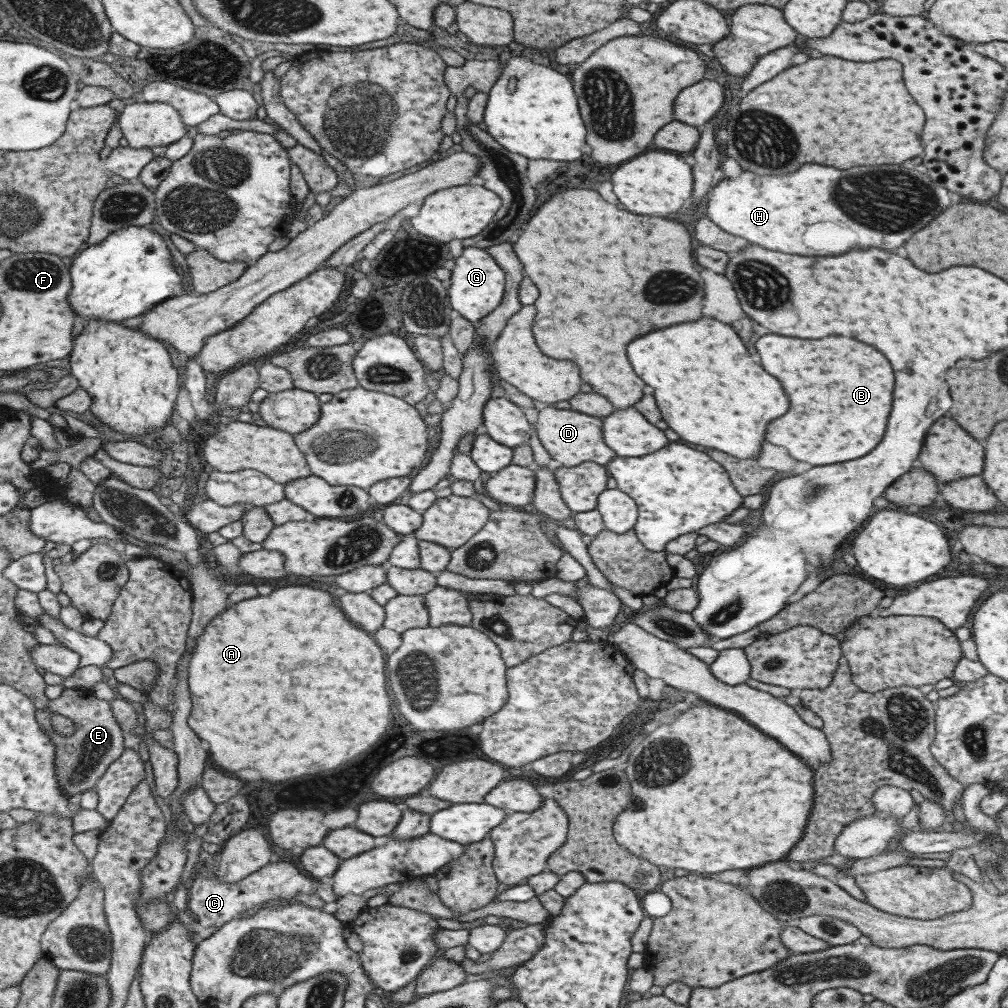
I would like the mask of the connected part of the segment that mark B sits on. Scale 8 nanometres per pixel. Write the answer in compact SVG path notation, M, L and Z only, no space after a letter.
M775 334L761 336L755 342L755 350L761 358L765 372L769 372L779 380L789 400L789 410L783 416L771 420L771 424L767 424L765 430L767 442L775 446L783 446L791 458L809 462L811 466L861 458L871 448L877 446L885 430L885 420L891 408L891 390L893 390L891 366L877 350L853 338L843 338L843 336L801 340L801 338L787 338Z

